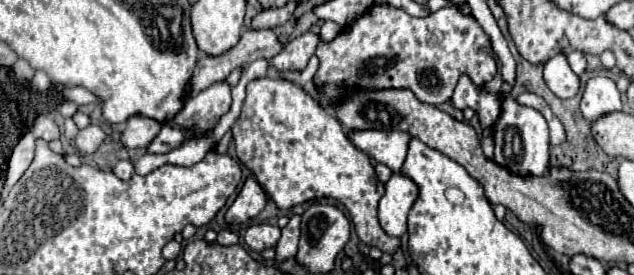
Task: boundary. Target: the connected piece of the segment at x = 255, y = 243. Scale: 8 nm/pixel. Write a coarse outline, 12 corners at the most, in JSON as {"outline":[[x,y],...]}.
{"outline":[[251,225],[245,243],[253,251],[275,247],[281,237],[279,227]]}

